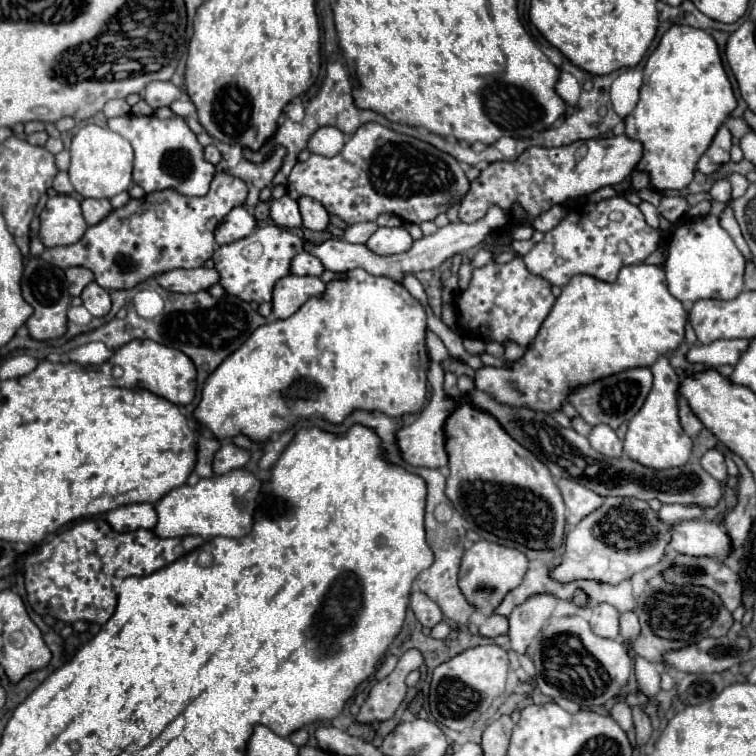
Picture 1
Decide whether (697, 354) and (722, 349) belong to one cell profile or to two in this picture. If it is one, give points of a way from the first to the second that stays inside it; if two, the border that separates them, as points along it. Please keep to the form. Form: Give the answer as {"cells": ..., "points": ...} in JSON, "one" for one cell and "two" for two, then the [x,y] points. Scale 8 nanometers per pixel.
{"cells":"one","points":[[709,354]]}

